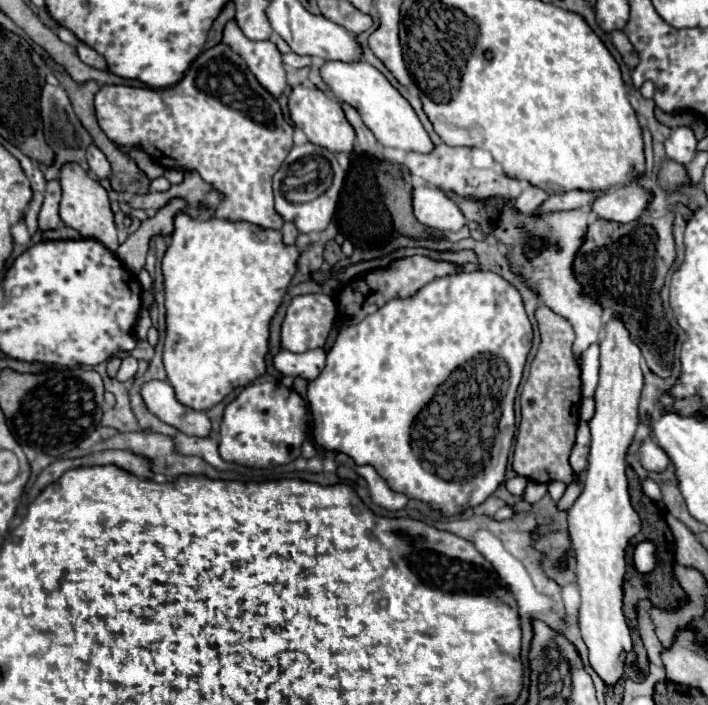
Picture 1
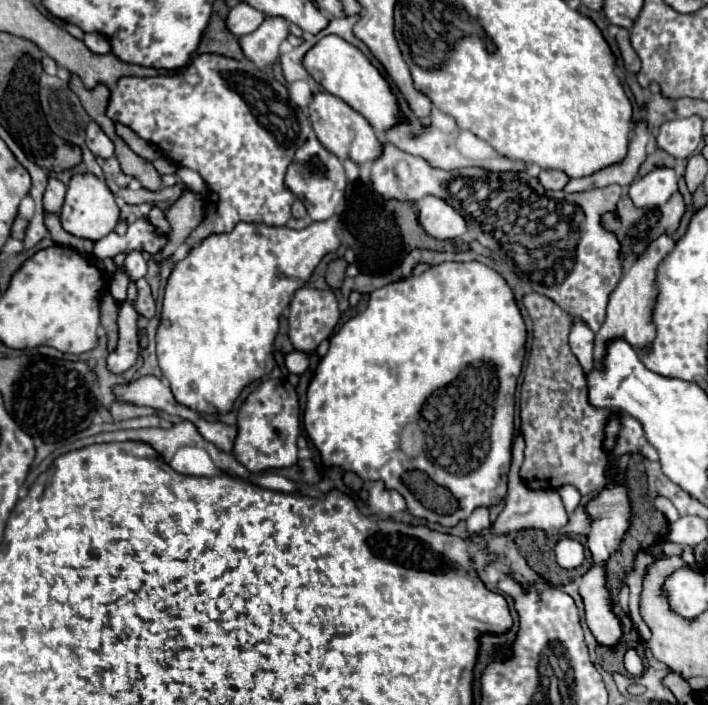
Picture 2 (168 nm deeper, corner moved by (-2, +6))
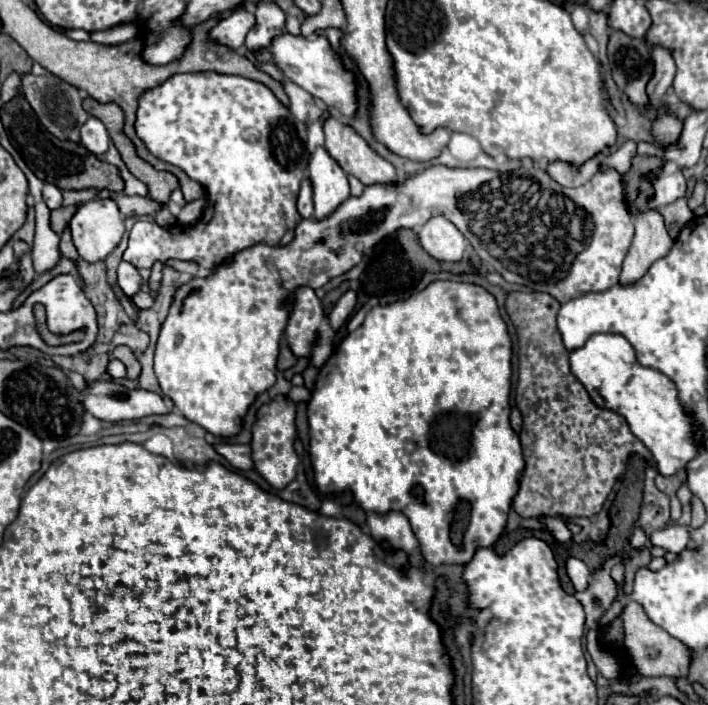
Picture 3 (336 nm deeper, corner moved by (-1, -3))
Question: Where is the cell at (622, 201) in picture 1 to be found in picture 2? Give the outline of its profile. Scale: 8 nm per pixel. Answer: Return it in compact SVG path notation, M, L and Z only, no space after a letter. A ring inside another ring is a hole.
M658 167L652 173L636 179L628 191L636 207L664 205L678 191L678 175L670 167Z

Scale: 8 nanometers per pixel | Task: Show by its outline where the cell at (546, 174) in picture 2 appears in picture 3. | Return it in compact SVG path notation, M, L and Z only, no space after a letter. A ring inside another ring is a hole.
M603 154L587 160L581 168L571 168L569 164L565 162L553 162L547 166L547 172L553 180L557 180L561 186L567 186L567 188L577 188L577 186L583 186L585 182L589 182L595 174L597 174L597 168L599 168L599 160L603 158Z

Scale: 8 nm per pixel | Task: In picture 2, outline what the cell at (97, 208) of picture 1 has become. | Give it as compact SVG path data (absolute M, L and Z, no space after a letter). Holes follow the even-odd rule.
M84 173L84 175L72 177L72 181L68 185L64 207L60 211L60 219L62 219L62 227L68 233L82 237L82 239L98 241L98 239L106 237L110 231L114 231L114 227L120 221L120 209L114 201L112 191L106 187L106 183L92 173Z

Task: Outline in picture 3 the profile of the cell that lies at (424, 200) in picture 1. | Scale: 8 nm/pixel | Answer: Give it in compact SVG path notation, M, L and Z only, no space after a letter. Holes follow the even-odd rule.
M433 216L419 228L419 242L433 258L445 262L461 260L467 246L465 236L443 216Z

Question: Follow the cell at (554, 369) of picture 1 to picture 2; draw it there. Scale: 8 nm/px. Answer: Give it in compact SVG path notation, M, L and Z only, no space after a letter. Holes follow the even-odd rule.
M526 293L522 303L534 323L532 351L520 389L520 419L526 439L524 463L520 467L522 483L528 489L558 489L562 485L572 485L580 495L590 495L606 483L606 473L620 455L638 451L650 461L658 461L658 453L646 441L642 425L626 413L618 413L620 433L614 449L604 449L604 427L614 411L592 407L588 401L586 373L566 343L570 315L550 297L540 293Z

